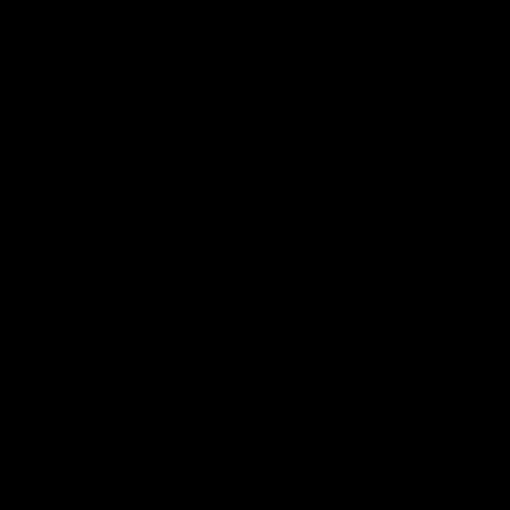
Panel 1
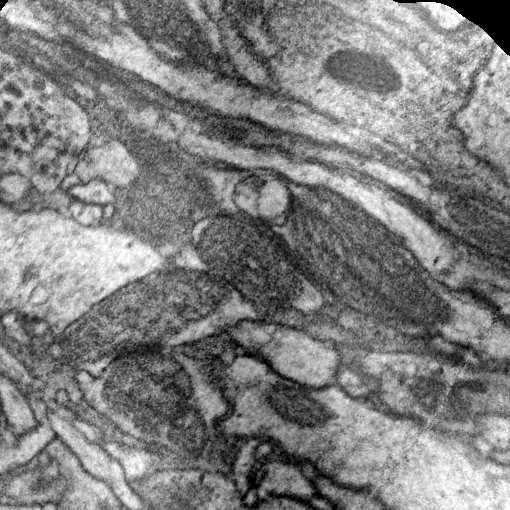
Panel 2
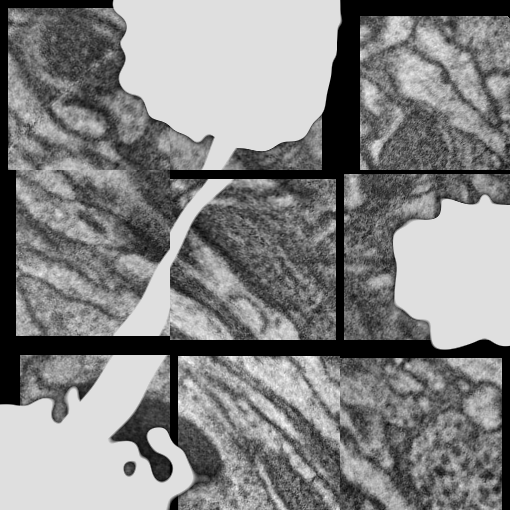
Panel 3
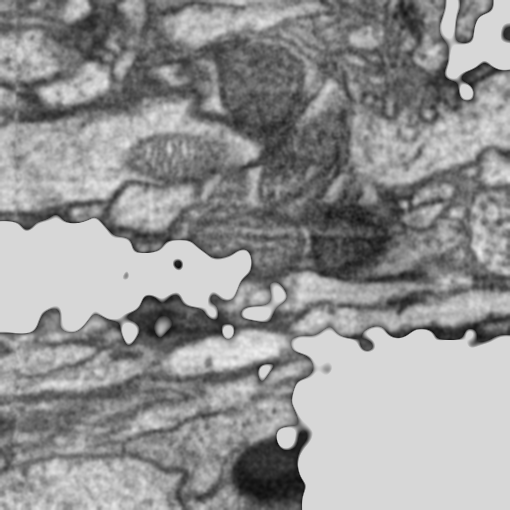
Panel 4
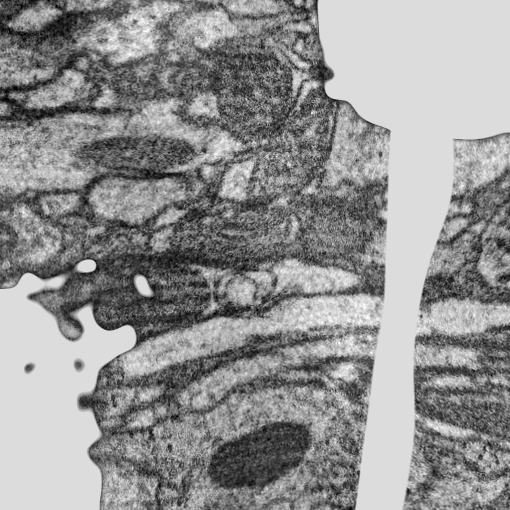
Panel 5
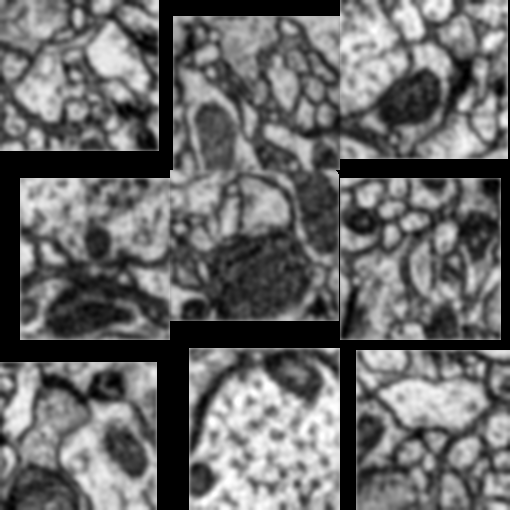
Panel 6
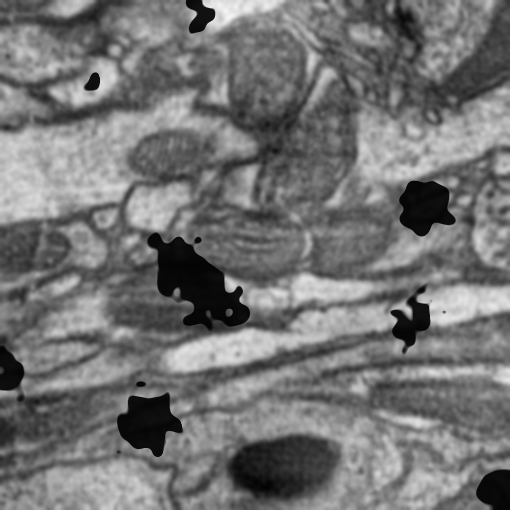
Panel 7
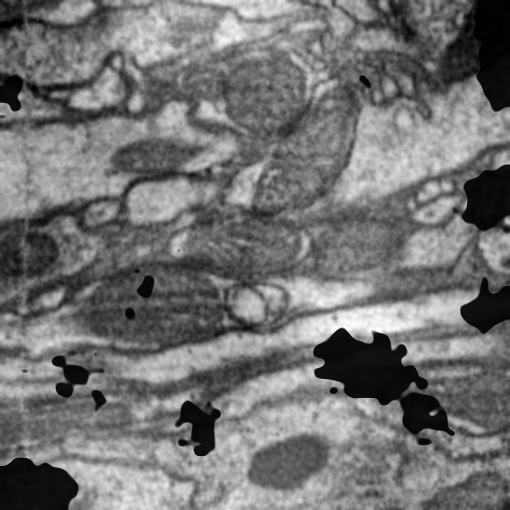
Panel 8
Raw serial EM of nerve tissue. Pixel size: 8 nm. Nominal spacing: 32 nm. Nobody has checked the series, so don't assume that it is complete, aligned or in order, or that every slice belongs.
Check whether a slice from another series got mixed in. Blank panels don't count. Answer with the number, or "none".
6

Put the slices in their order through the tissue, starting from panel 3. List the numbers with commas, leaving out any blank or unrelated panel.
3, 4, 7, 5, 8, 2

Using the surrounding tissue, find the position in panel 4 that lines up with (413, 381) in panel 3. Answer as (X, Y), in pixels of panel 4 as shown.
(429, 207)

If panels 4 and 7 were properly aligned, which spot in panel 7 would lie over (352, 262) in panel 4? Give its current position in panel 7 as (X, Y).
(348, 261)

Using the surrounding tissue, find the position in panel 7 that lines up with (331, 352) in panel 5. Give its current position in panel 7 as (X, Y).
(346, 364)

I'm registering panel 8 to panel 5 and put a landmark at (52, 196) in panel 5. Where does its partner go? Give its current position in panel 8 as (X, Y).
(93, 207)

